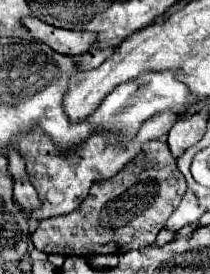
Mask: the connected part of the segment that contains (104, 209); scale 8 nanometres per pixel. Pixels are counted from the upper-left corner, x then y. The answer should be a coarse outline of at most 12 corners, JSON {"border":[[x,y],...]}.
{"border":[[164,140],[78,210],[40,220],[46,254],[152,246],[186,192]]}

